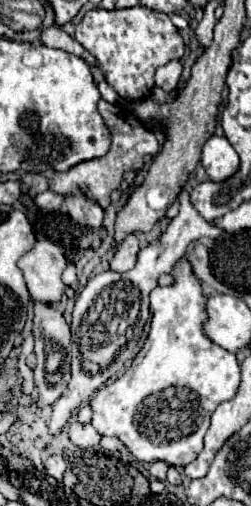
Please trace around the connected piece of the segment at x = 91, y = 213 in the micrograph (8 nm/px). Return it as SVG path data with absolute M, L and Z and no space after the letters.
M68 196L66 206L68 206L70 218L76 224L86 226L86 228L102 228L104 210L98 204L86 200L84 196Z

